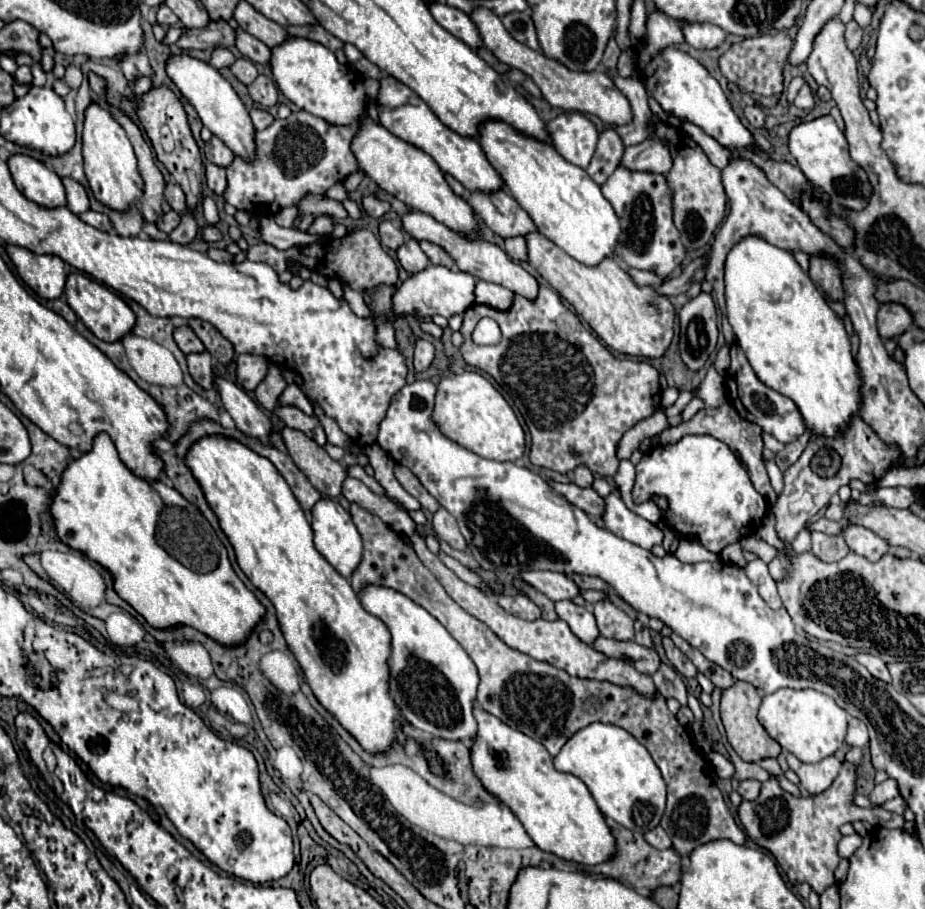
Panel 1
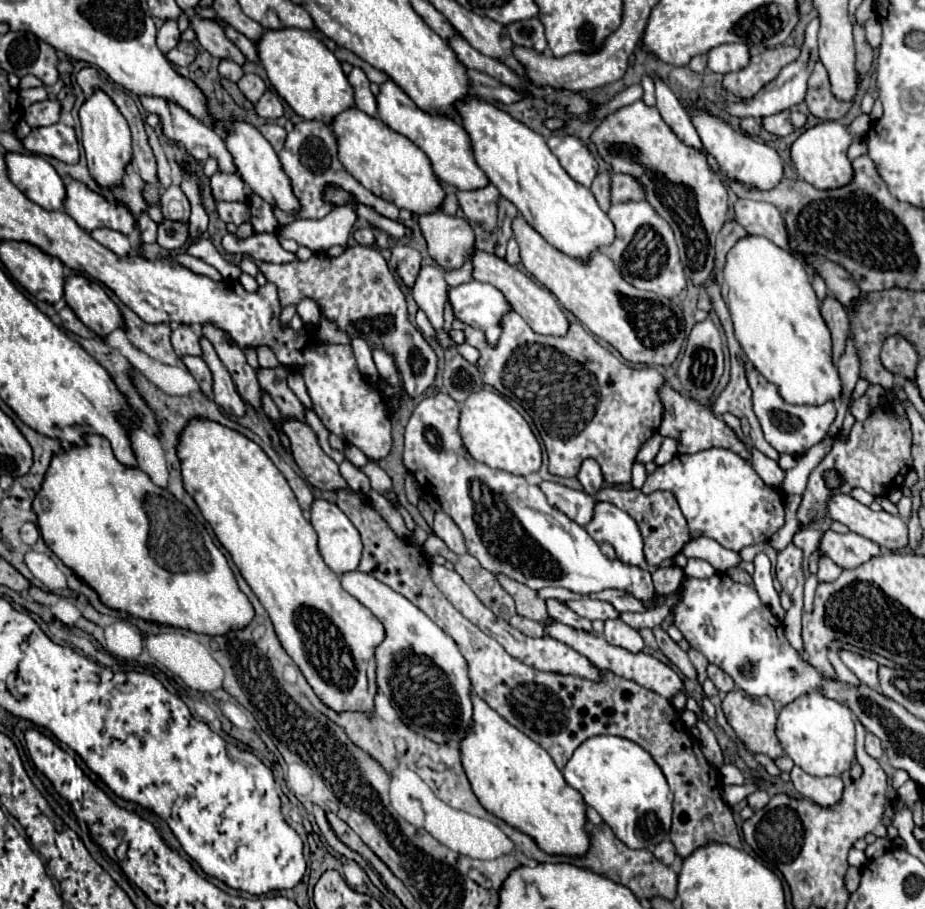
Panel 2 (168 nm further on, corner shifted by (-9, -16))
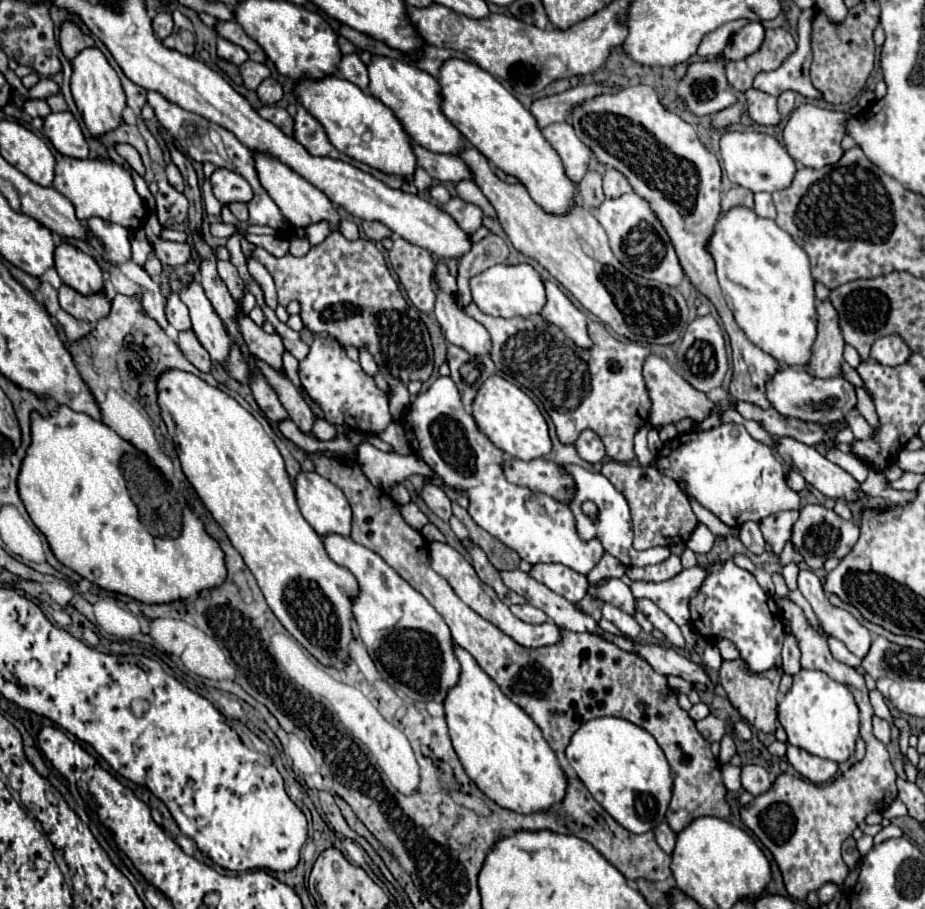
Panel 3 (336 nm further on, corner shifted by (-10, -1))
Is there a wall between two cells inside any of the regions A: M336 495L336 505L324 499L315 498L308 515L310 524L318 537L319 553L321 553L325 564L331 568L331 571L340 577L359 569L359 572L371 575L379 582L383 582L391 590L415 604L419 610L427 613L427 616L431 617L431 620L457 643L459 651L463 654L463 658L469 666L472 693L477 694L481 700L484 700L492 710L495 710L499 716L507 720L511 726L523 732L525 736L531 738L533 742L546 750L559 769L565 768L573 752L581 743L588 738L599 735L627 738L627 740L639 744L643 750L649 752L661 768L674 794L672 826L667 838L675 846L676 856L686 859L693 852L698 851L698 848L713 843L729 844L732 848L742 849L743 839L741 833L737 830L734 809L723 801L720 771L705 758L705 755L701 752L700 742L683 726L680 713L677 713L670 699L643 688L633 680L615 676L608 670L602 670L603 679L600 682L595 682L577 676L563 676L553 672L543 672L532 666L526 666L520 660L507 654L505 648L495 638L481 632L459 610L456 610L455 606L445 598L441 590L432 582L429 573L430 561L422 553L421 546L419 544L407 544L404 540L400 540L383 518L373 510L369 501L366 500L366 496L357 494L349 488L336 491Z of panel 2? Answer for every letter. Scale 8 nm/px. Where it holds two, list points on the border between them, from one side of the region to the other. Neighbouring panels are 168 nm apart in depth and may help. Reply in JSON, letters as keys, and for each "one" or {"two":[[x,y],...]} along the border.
{"A":{"two":[[335,505],[346,515],[360,536],[362,552],[358,568]]}}

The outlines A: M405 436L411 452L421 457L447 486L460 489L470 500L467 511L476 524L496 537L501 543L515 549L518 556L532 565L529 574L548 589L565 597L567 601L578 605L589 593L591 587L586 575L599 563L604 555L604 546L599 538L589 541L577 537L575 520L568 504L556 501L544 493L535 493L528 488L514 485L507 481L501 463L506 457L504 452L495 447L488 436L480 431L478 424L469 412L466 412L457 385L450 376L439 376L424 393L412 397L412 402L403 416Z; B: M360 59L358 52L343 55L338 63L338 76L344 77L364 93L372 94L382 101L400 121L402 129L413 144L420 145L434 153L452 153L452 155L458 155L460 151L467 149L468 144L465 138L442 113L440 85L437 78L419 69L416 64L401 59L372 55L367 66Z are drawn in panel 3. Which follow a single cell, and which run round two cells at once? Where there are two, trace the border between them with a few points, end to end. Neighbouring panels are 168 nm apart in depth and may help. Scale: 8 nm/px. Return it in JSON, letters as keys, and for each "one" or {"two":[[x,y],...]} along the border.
{"A":{"two":[[532,565],[540,561],[555,561],[574,568],[585,575]]},"B":{"two":[[367,66],[368,80],[369,93]]}}

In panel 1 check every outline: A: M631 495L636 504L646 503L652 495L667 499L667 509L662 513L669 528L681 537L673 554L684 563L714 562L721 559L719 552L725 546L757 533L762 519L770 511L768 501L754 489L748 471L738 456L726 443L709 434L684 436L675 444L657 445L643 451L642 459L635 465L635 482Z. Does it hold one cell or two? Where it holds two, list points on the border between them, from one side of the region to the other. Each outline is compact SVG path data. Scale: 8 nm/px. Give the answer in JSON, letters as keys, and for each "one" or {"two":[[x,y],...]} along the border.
{"A":{"two":[[681,537],[689,536],[694,538],[703,547],[718,554]]}}

